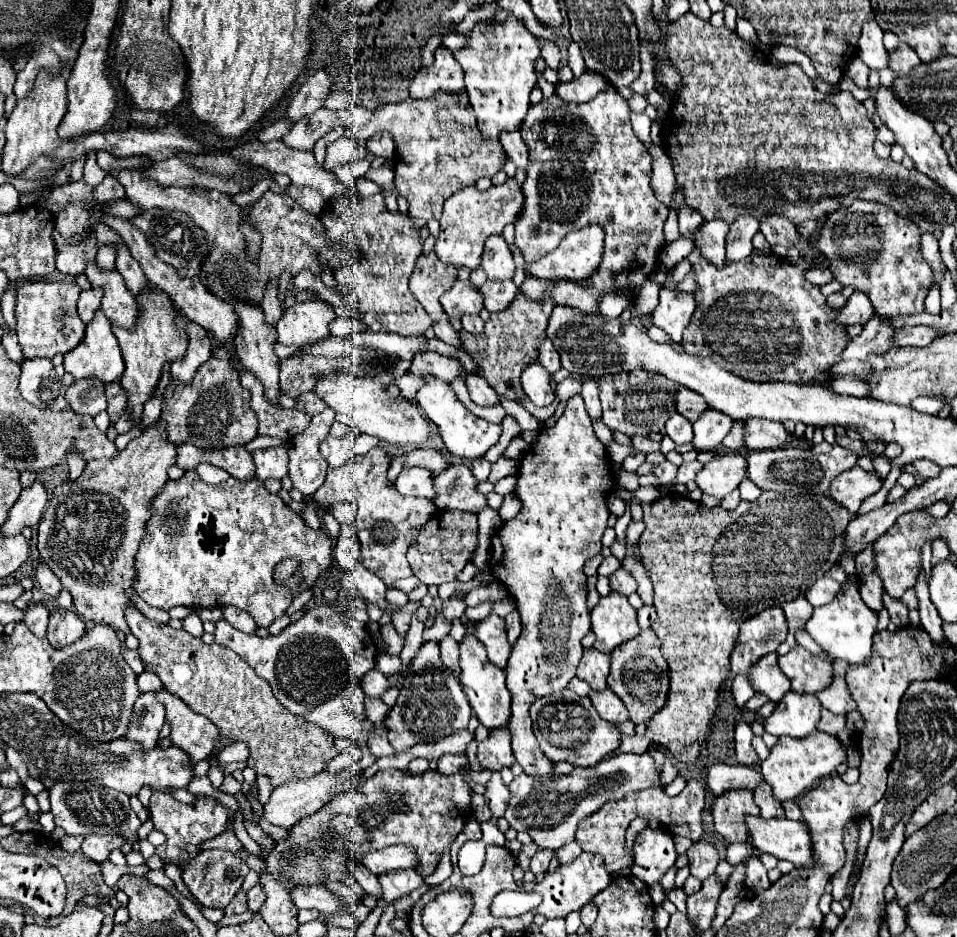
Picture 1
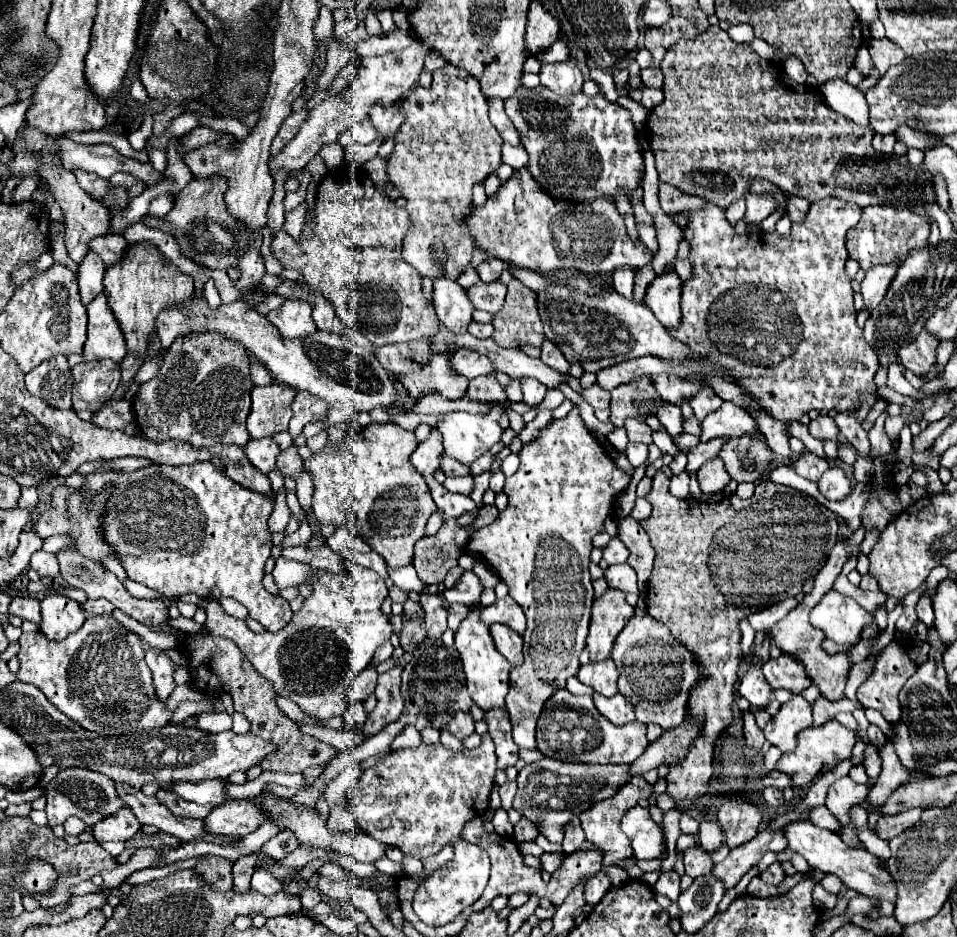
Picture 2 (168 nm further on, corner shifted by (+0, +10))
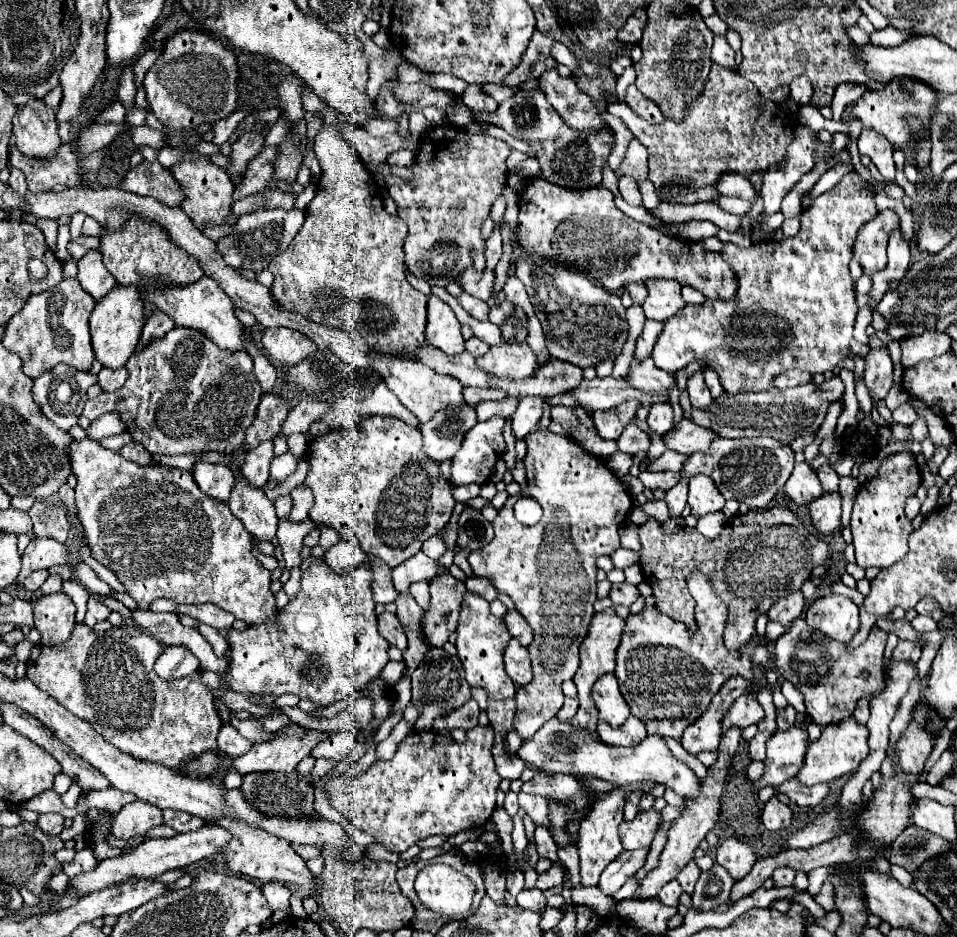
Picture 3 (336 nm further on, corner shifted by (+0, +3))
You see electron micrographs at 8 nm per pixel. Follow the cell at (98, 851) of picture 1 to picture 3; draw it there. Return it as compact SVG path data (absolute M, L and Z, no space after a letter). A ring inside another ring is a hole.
M135 800L131 804L125 804L121 812L113 820L113 836L117 838L135 838L143 836L149 828L163 824L163 812L159 808L153 808L151 804L145 804L141 800Z

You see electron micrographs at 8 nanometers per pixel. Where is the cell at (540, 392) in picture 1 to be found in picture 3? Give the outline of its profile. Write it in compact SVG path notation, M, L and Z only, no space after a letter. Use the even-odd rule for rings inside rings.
M527 396L519 400L517 412L511 416L511 430L515 440L523 440L529 432L533 432L543 416L543 400L535 396Z

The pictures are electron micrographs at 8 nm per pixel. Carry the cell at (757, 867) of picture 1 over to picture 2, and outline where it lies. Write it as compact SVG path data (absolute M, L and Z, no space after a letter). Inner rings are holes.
M773 863L773 865L769 865L759 877L761 877L765 883L769 883L769 885L779 885L785 875L783 875L783 869L781 869L781 863Z

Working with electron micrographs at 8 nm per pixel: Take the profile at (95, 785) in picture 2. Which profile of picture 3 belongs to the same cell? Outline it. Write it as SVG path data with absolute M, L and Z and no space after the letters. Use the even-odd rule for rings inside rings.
M39 814L37 826L47 836L59 836L63 830L63 816L61 814Z

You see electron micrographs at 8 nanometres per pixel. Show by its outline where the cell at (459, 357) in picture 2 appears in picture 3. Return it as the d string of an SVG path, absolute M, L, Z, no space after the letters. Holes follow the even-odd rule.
M523 342L523 344L491 346L485 356L477 358L477 364L497 378L517 380L517 378L533 376L549 360L551 356L547 356L545 360L539 360L537 354Z

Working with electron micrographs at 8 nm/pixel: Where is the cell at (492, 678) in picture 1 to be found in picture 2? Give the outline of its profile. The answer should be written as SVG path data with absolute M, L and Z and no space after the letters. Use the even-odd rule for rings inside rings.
M477 611L469 613L469 617L465 617L461 621L459 629L455 631L455 649L459 651L461 661L463 661L467 689L469 689L469 695L471 695L473 703L477 707L481 707L483 711L503 707L505 705L505 695L507 695L507 689L509 689L509 671L511 671L511 665L495 649L493 639L489 635L489 627L479 621L479 613Z

